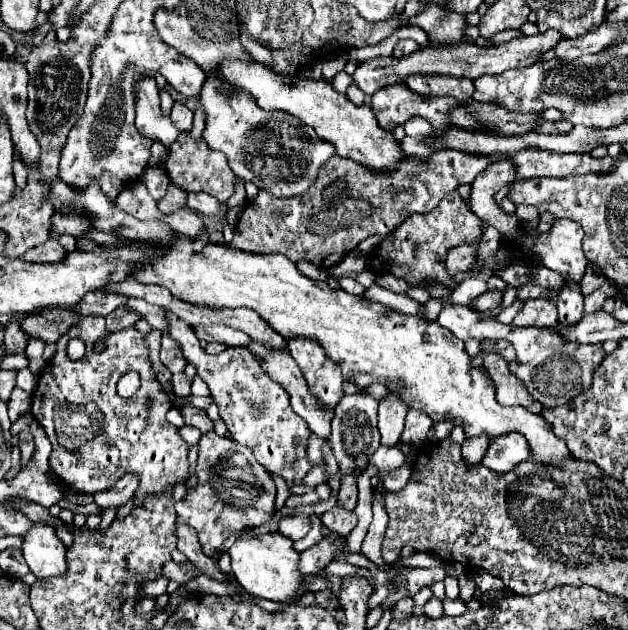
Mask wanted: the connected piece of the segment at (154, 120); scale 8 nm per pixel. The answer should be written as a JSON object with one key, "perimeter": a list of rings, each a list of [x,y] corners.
{"perimeter":[[[142,78],[142,82],[138,82],[136,128],[148,138],[164,142],[164,146],[170,146],[178,136],[178,128],[160,112],[158,86],[154,78]]]}

